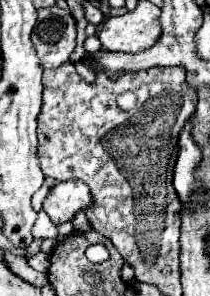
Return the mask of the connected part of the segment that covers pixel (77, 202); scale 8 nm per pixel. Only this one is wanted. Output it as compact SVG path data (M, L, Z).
M67 179L67 181L57 181L51 187L49 195L43 201L43 209L53 223L61 223L61 221L71 221L73 213L85 209L89 201L91 201L89 187L83 181Z

